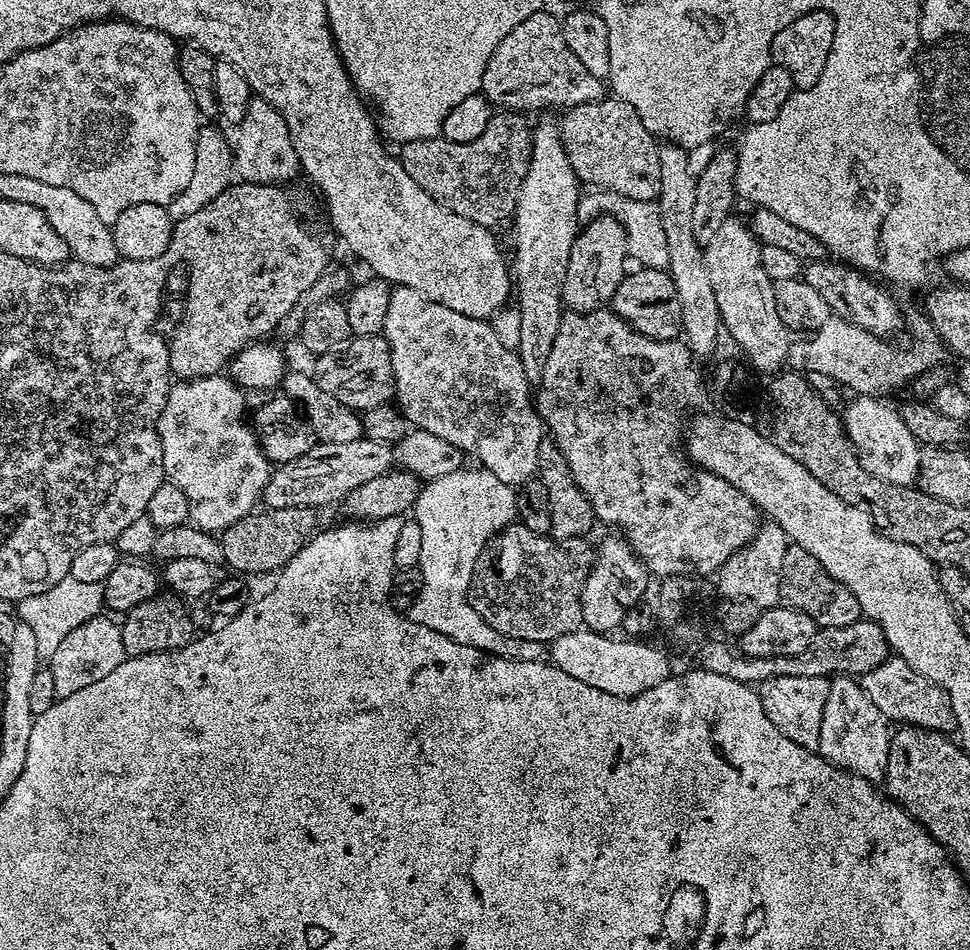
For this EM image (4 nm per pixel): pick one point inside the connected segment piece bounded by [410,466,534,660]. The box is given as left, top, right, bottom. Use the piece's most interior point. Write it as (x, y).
(458, 515)

